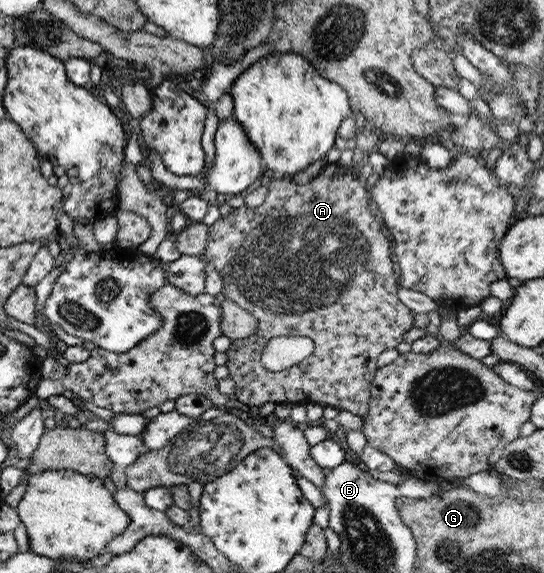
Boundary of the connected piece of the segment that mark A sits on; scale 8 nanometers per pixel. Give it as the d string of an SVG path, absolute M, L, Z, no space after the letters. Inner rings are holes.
M335 162L326 163L319 173L302 187L290 184L285 178L277 176L266 176L266 195L261 205L249 207L242 205L238 208L232 208L226 216L220 216L213 225L208 226L207 242L201 258L207 263L207 268L214 269L222 280L222 291L224 298L230 300L246 310L256 320L255 330L245 338L232 339L230 347L225 350L226 361L224 367L228 370L228 377L235 383L232 394L235 398L245 404L250 409L259 409L266 403L284 402L291 404L319 404L333 406L336 409L347 410L351 414L362 417L368 409L368 400L370 399L371 381L373 380L376 368L376 356L386 350L395 349L395 346L401 342L401 336L412 327L413 313L398 299L392 264L387 264L387 280L383 280L383 260L365 260L369 254L369 246L373 248L371 242L379 236L381 240L382 233L379 231L378 223L371 215L371 208L367 205L367 196L365 195L365 185L357 181L351 172L348 163ZM276 336L301 336L311 339L313 348L311 354L306 356L303 361L280 370L276 373L270 373L262 367L260 356L263 347L270 338Z

